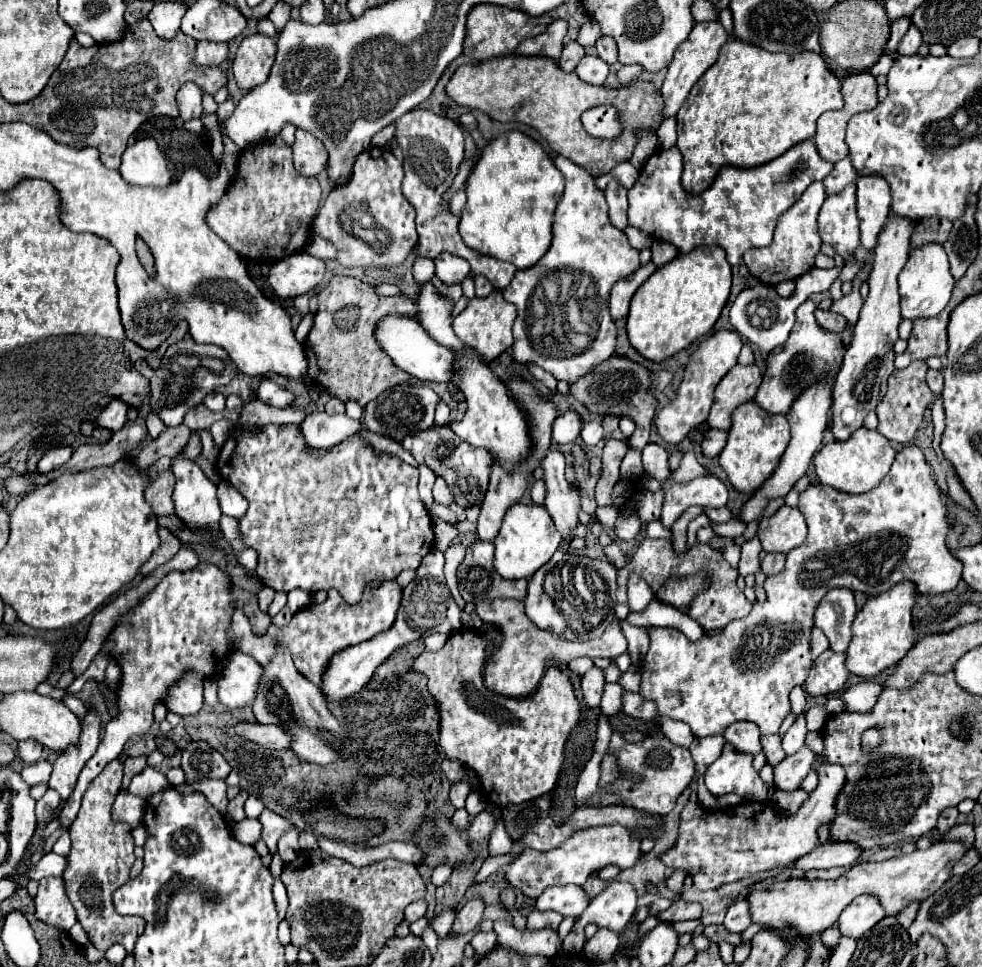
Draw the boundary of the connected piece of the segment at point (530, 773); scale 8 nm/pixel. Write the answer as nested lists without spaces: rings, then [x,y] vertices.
[[[461,629],[453,633],[439,651],[423,651],[413,661],[413,671],[427,677],[427,687],[435,695],[441,711],[441,749],[447,759],[459,761],[463,767],[473,769],[481,781],[481,795],[495,807],[509,803],[523,803],[537,799],[557,787],[565,763],[565,745],[579,725],[579,701],[573,693],[573,685],[565,669],[549,665],[543,679],[539,681],[537,693],[529,699],[509,699],[491,693],[483,687],[483,667],[495,653],[497,645],[483,637],[479,631]]]

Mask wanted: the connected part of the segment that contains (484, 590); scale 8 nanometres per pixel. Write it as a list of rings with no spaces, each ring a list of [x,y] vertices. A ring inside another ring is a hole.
[[[473,543],[467,549],[463,563],[457,569],[459,593],[467,603],[483,603],[491,599],[519,599],[527,597],[527,579],[507,581],[493,569],[493,543]]]

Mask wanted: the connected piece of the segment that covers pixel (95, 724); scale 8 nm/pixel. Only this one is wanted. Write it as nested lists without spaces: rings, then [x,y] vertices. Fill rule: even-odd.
[[[89,709],[85,721],[81,721],[81,743],[77,747],[69,747],[69,751],[65,751],[65,755],[61,755],[55,763],[53,763],[53,773],[49,779],[49,787],[53,787],[63,801],[69,799],[77,777],[81,773],[81,767],[89,761],[89,757],[97,751],[99,745],[99,729],[101,729],[101,719],[99,715]]]

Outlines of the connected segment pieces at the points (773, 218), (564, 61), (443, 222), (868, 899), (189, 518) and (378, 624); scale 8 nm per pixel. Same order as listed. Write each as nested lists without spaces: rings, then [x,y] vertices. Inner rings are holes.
[[[807,139],[807,141],[797,143],[789,151],[785,151],[781,157],[777,157],[765,165],[759,165],[759,167],[741,169],[741,167],[723,165],[719,169],[713,185],[709,189],[705,189],[703,193],[693,195],[693,193],[687,193],[681,185],[681,173],[683,173],[681,151],[677,147],[671,147],[671,149],[659,147],[647,159],[647,163],[643,165],[643,169],[639,173],[639,179],[627,193],[629,195],[629,225],[649,233],[655,239],[673,243],[681,253],[689,253],[691,249],[701,247],[701,245],[719,245],[725,249],[727,261],[731,265],[739,265],[745,251],[753,249],[753,247],[767,247],[769,243],[773,243],[773,233],[775,233],[779,217],[785,211],[789,211],[789,207],[795,205],[795,201],[801,197],[801,193],[813,181],[825,179],[825,175],[829,175],[831,169],[833,169],[833,165],[829,161],[821,159],[815,143],[811,139]]]
[[[571,41],[563,47],[563,53],[561,53],[561,59],[559,59],[559,65],[563,71],[573,71],[579,63],[579,59],[585,55],[585,49],[577,43],[577,41]]]
[[[413,109],[395,121],[397,125],[397,141],[403,149],[403,165],[405,165],[405,179],[403,179],[403,193],[409,203],[417,211],[417,253],[435,259],[441,251],[449,251],[453,255],[461,255],[469,261],[473,275],[487,277],[495,289],[505,289],[515,277],[515,267],[511,263],[501,263],[489,255],[481,255],[467,247],[457,231],[459,219],[449,213],[449,209],[441,207],[443,191],[453,183],[459,163],[463,161],[463,131],[461,127],[441,115],[435,115],[427,109]]]
[[[859,895],[845,907],[837,925],[839,925],[841,935],[859,939],[865,931],[869,931],[883,917],[885,917],[885,909],[881,907],[875,895]]]
[[[181,451],[173,457],[171,471],[177,479],[173,491],[175,515],[193,529],[219,529],[221,509],[217,501],[217,487],[205,477],[199,465],[193,459],[187,459]]]
[[[385,581],[385,583],[379,583],[377,587],[369,587],[369,591],[365,591],[365,599],[361,599],[361,603],[357,605],[349,605],[343,601],[343,597],[337,591],[329,591],[329,597],[325,603],[311,603],[311,607],[293,615],[289,625],[285,627],[271,625],[267,633],[261,637],[253,635],[247,617],[243,615],[241,609],[237,609],[237,613],[233,615],[231,635],[233,635],[233,643],[237,643],[237,651],[245,651],[253,655],[263,667],[271,663],[277,651],[287,649],[293,657],[297,671],[303,677],[307,677],[311,683],[321,687],[325,665],[331,661],[331,657],[337,651],[343,651],[355,643],[367,641],[373,635],[389,629],[395,621],[399,601],[401,601],[401,589],[397,581]]]

